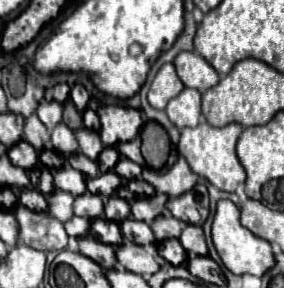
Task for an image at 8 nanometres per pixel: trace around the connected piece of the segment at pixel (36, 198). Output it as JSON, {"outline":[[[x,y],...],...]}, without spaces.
{"outline":[[[22,188],[20,196],[18,196],[18,202],[28,206],[30,210],[48,210],[44,194],[38,192],[36,188]]]}

